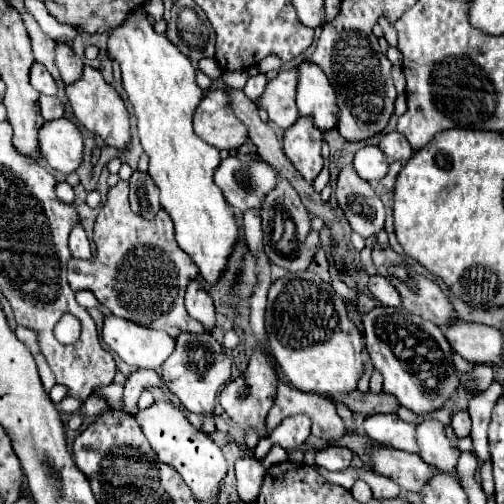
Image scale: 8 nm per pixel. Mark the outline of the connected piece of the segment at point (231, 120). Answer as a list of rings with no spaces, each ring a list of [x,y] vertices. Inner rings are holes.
[[[209,90],[193,116],[195,134],[217,150],[237,150],[249,138],[247,126],[235,118],[227,104],[229,98],[223,90]]]

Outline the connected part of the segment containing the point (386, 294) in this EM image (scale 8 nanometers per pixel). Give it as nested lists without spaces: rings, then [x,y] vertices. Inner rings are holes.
[[[379,274],[371,276],[367,286],[369,286],[371,296],[373,296],[375,300],[379,300],[379,304],[389,306],[389,308],[399,308],[399,306],[401,306],[401,298],[399,298],[397,290],[395,290],[385,278],[381,278]]]

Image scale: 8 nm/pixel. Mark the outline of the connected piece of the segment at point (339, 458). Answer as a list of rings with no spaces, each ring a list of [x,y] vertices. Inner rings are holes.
[[[329,446],[319,450],[317,454],[317,466],[323,466],[331,472],[343,472],[351,466],[353,453],[343,446]]]

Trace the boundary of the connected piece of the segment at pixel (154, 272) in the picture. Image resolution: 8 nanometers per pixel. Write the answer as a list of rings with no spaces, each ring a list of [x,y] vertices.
[[[119,180],[117,186],[109,190],[107,202],[95,220],[93,242],[97,246],[95,260],[72,257],[69,261],[67,279],[73,291],[87,288],[115,316],[153,330],[163,330],[173,338],[179,332],[205,330],[203,324],[197,324],[197,320],[185,312],[185,290],[181,280],[177,280],[177,264],[193,264],[193,260],[175,242],[173,220],[163,208],[153,220],[143,220],[133,214],[127,200],[127,182]]]

